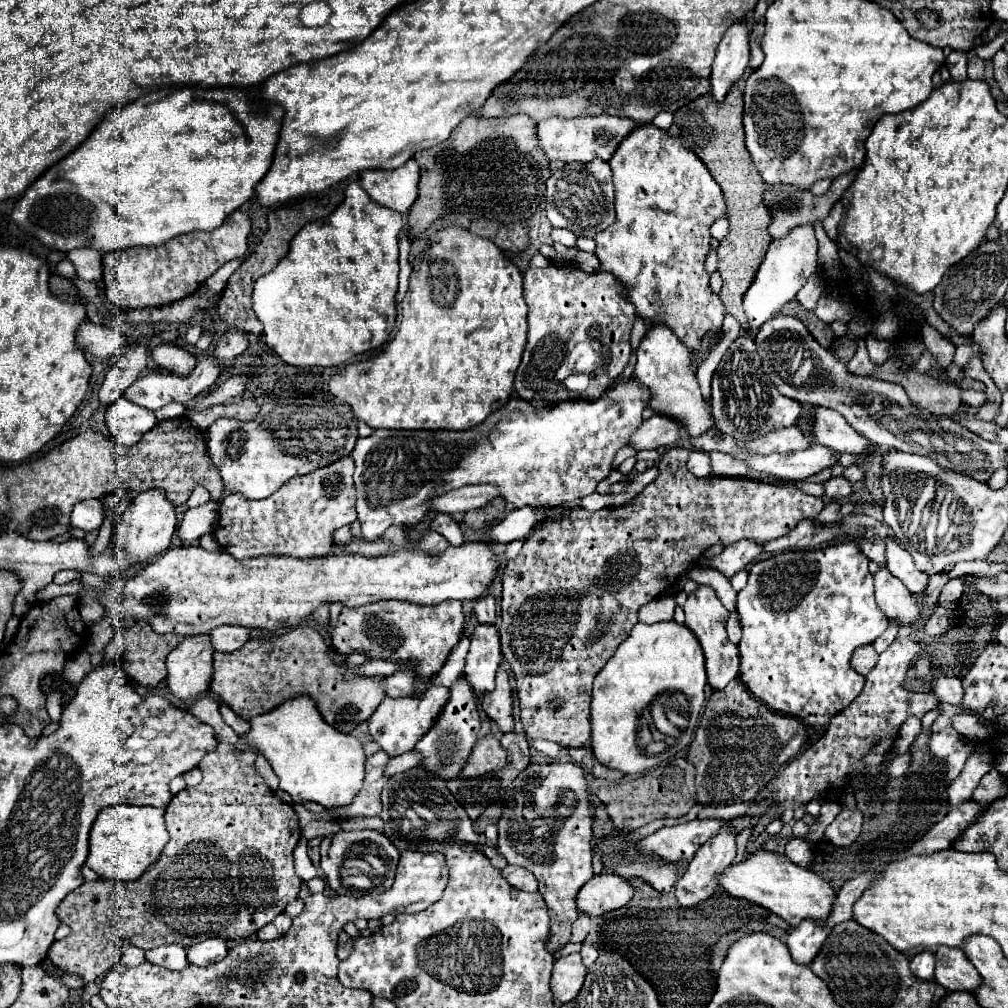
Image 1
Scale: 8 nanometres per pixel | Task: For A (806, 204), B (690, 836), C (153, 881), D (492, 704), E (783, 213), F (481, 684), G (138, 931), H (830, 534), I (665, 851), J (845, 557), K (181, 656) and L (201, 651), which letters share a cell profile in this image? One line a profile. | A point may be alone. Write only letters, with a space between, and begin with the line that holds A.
A E
B I
C G
D
F
H
J
K L

